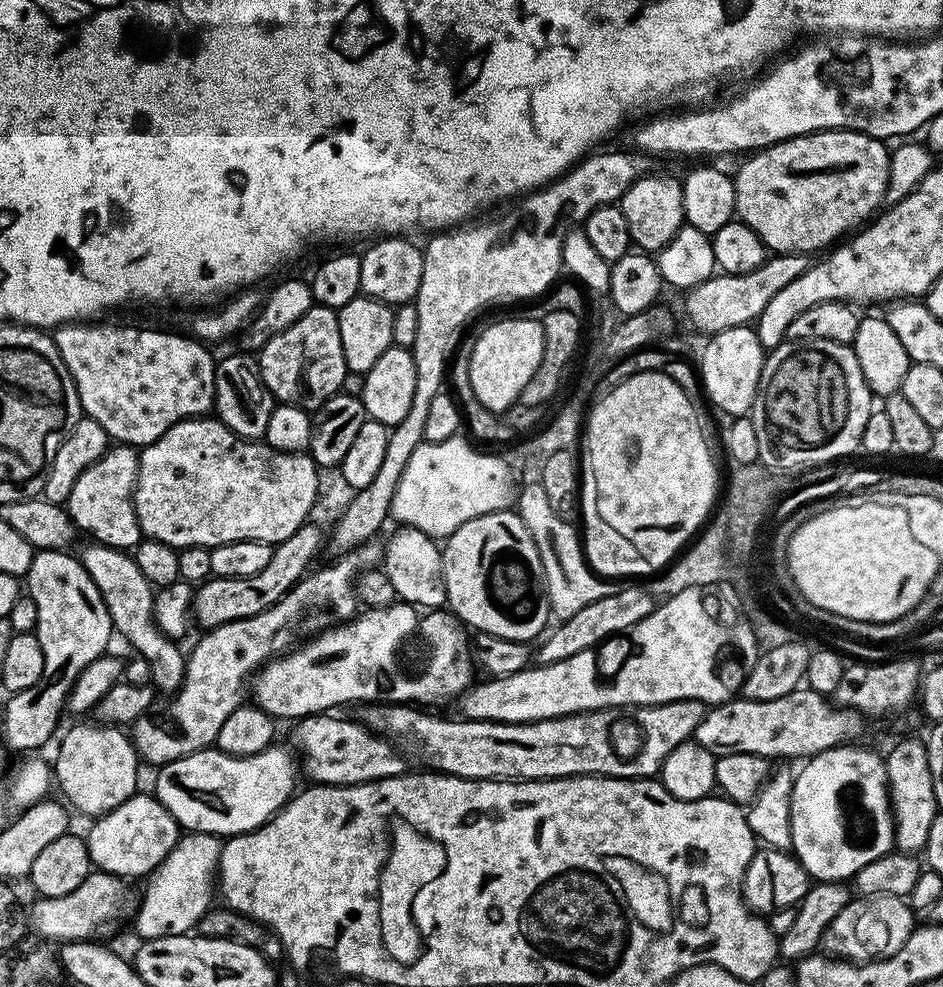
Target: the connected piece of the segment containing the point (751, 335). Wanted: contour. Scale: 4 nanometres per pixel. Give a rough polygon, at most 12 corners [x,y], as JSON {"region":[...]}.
{"region":[[752,326],[715,333],[698,356],[705,397],[747,416],[766,349]]}

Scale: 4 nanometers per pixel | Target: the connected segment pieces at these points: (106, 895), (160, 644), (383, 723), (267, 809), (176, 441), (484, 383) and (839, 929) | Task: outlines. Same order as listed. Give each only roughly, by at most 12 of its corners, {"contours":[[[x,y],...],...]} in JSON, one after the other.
{"contours":[[[93,870],[70,894],[40,896],[30,928],[88,942],[128,908],[121,877]],[[88,542],[78,559],[113,629],[175,693],[185,653],[152,616],[154,589],[127,551]],[[376,702],[362,723],[467,780],[652,778],[706,705],[525,724]],[[215,746],[157,771],[154,795],[181,829],[241,836],[297,791],[279,746]],[[183,420],[139,449],[134,510],[174,549],[273,546],[311,517],[302,452]],[[496,320],[472,344],[467,387],[501,414],[542,362],[539,320]],[[857,895],[822,941],[832,958],[885,960],[917,927],[902,896]]]}

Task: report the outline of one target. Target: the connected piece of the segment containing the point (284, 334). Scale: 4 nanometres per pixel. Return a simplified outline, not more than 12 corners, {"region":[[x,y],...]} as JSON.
{"region":[[314,306],[259,349],[264,385],[315,410],[349,372],[337,309]]}

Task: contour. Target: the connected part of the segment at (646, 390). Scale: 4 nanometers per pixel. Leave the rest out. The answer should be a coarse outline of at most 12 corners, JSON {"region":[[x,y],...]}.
{"region":[[663,370],[587,413],[600,512],[663,569],[716,500]]}

